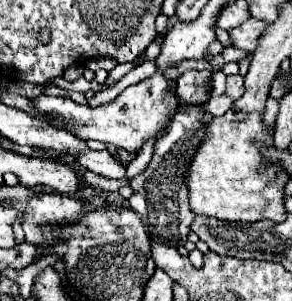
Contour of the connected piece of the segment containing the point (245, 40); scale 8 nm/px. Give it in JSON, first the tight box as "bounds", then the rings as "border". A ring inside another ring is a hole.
{"bounds":[229,18,267,52],"border":[[[249,18],[247,22],[243,22],[237,28],[229,30],[229,38],[231,38],[231,46],[245,50],[245,52],[253,52],[257,46],[257,40],[261,36],[261,30],[265,30],[267,22],[257,22],[255,18]]]}

